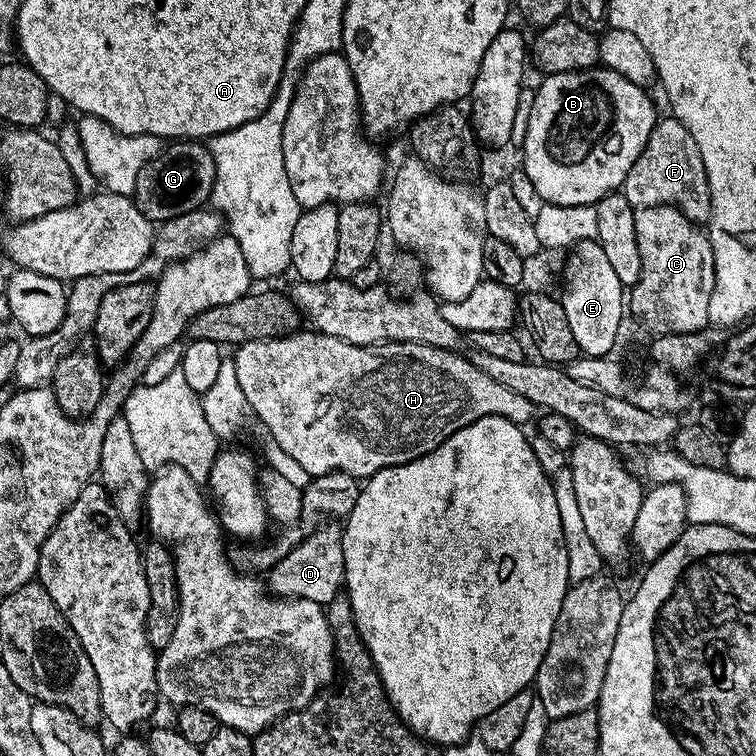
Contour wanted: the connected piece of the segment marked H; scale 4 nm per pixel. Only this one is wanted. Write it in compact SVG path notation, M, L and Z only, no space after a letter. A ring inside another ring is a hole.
M297 330L291 336L275 336L269 340L248 340L235 349L234 363L238 374L238 386L242 386L242 394L246 394L246 402L251 415L253 417L256 415L264 423L264 428L268 431L267 435L270 439L278 446L282 446L282 450L286 450L286 454L290 454L290 458L294 458L294 462L298 462L298 466L302 466L302 470L306 470L306 474L310 474L314 478L317 476L331 477L333 474L337 474L336 472L345 472L343 475L348 478L367 478L383 468L405 464L430 454L430 450L442 446L442 442L446 442L446 438L450 438L450 434L462 430L462 426L470 426L470 422L478 422L478 418L501 416L510 422L524 426L527 425L526 422L532 415L534 415L533 417L537 415L538 409L535 404L530 402L530 398L522 398L522 394L517 394L515 390L509 390L507 386L502 386L502 382L494 382L494 378L490 378L490 374L482 374L482 370L478 370L478 366L474 366L467 355L460 356L459 351L447 352L425 344L358 346L333 336L319 335L312 330L304 331Z

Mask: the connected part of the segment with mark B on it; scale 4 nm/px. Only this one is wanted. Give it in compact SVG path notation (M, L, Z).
M597 66L583 72L553 72L545 75L536 90L534 106L522 143L524 162L522 168L529 175L534 188L546 204L566 206L596 205L603 196L623 189L634 162L646 146L658 119L649 93L638 87L630 78L622 78L614 70Z

